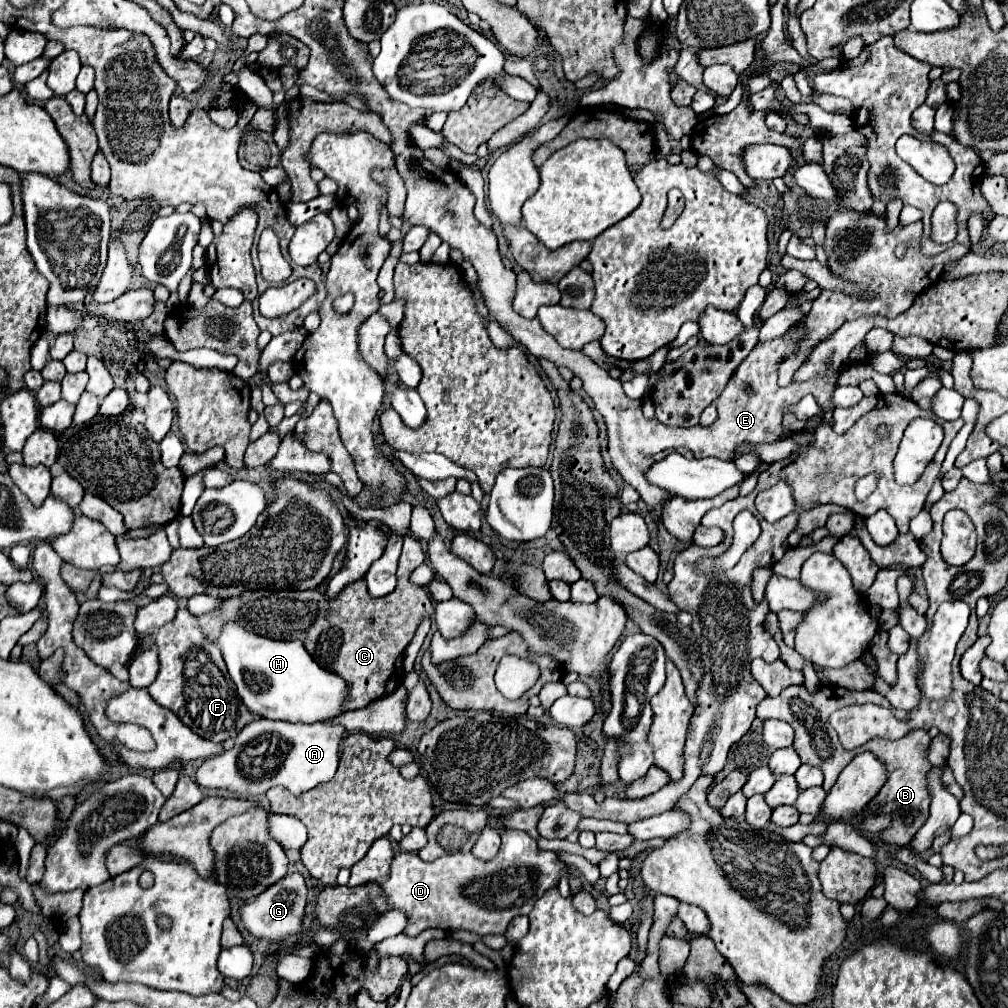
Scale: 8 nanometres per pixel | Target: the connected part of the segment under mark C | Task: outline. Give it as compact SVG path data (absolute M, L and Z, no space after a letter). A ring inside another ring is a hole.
M405 536L403 552L399 558L399 562L405 562L405 566L399 564L397 588L383 598L373 598L367 590L365 580L347 584L339 594L339 598L333 602L329 602L327 596L319 594L317 590L245 592L239 598L225 600L219 614L213 616L207 624L203 624L203 632L209 640L217 640L223 620L237 620L239 624L267 638L275 638L275 640L287 640L293 636L301 638L307 652L313 656L313 660L319 666L323 666L333 674L339 674L347 682L349 690L343 708L345 710L365 708L369 702L381 698L385 692L387 694L393 692L397 686L403 684L405 648L411 642L421 620L431 618L435 612L433 600L429 592L425 592L427 588L417 586L409 580L411 572L417 566L421 566L425 558L427 552L419 544L419 540ZM293 622L313 622L313 624L305 630L293 632Z

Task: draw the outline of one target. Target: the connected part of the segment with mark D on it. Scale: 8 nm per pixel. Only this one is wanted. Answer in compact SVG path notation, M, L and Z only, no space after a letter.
M505 830L499 854L491 862L479 862L469 854L447 854L433 862L421 860L415 852L397 852L391 864L391 876L381 884L385 896L373 900L377 912L401 908L409 914L409 924L403 930L407 936L417 936L427 928L467 930L477 936L499 936L507 932L507 924L515 916L529 914L535 902L559 884L571 870L557 858L555 852L539 850L537 840L527 832Z

